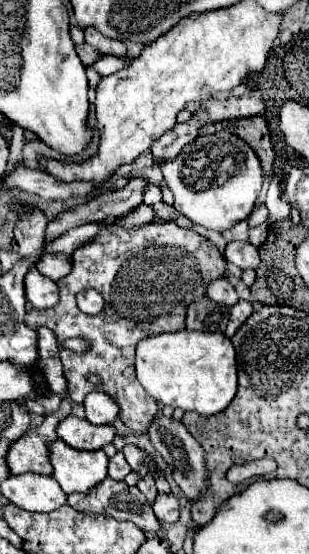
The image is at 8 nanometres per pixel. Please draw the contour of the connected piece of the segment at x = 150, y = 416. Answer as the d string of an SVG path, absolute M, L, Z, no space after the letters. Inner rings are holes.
M153 222L149 226L143 226L139 230L101 230L101 234L97 234L97 238L85 246L81 246L79 250L73 252L73 270L69 276L61 278L57 284L61 288L61 300L57 306L49 308L49 310L31 310L25 314L25 324L33 330L37 330L39 326L47 326L55 332L57 340L63 344L67 338L83 338L89 344L89 350L85 352L73 352L67 348L61 348L61 362L63 362L63 372L67 378L67 388L69 388L69 398L77 404L81 404L85 400L85 396L93 390L101 390L107 392L111 398L115 398L115 402L119 404L119 418L135 432L145 434L149 424L155 420L155 416L159 414L159 406L153 398L149 398L149 394L145 394L143 386L137 382L135 370L133 370L133 350L135 344L141 338L159 334L159 332L179 332L183 330L183 308L189 306L193 302L193 298L197 296L205 296L207 284L211 284L217 278L223 278L227 274L227 262L223 258L223 254L219 252L217 244L203 238L201 234L187 230L187 228L179 228L175 222ZM93 288L97 290L103 300L105 306L97 316L89 316L83 314L77 304L75 304L75 296L81 290ZM95 374L99 376L101 384L93 384L89 382L89 376Z

